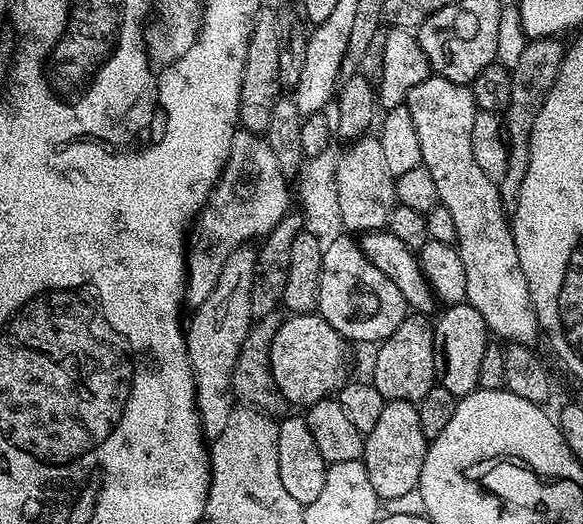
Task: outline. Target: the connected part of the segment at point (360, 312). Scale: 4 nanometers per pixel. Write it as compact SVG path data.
M340 233L323 248L317 311L352 344L378 345L391 336L397 325L401 325L409 308L405 297L401 297L401 289L397 289L397 285L393 285L393 281L365 257L358 242L350 234Z

